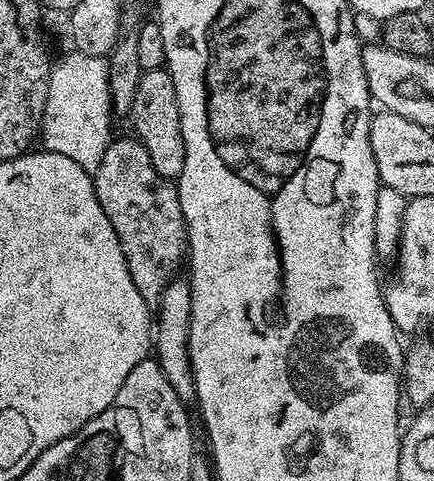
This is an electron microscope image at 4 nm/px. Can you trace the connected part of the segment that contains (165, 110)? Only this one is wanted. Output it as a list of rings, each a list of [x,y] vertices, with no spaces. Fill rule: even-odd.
[[[166,68],[145,69],[139,76],[137,95],[129,110],[129,118],[134,136],[149,153],[153,167],[163,177],[178,179],[185,167],[185,143],[181,135],[181,111],[177,103],[177,91],[173,87],[173,79]]]

